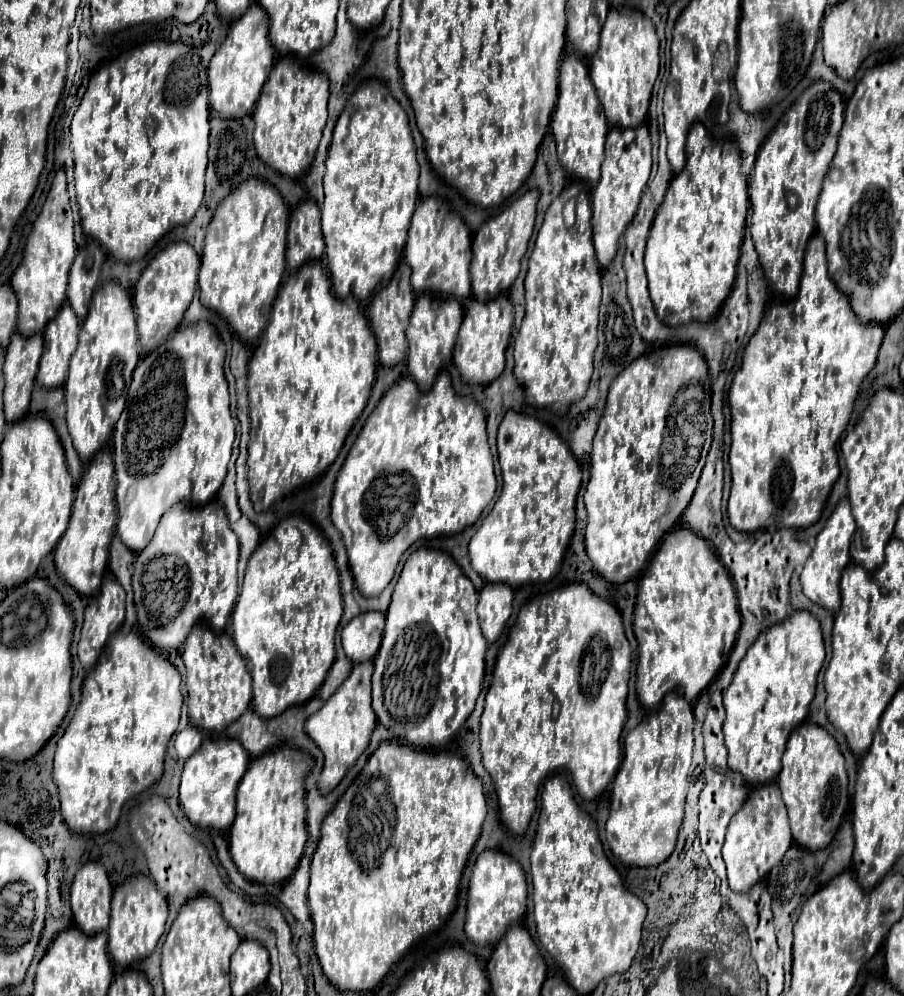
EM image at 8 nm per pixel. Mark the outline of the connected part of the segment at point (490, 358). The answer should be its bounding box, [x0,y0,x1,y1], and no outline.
[454,296,514,386]

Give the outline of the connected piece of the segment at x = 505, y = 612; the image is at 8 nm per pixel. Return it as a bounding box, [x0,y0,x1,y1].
[478,584,514,644]

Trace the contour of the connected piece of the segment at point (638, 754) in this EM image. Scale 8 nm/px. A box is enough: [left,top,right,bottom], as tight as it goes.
[606,692,692,866]

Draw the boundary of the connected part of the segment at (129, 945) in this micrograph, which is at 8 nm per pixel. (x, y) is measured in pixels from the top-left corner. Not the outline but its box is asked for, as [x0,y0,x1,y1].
[108,876,168,966]

